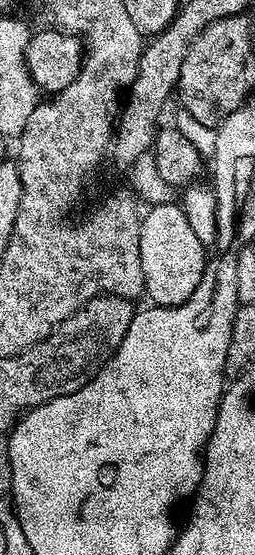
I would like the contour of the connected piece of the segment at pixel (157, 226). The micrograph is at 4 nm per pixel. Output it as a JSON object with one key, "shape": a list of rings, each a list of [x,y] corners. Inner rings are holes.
{"shape":[[[177,202],[156,203],[149,208],[142,216],[142,224],[140,225],[140,265],[144,269],[144,285],[146,286],[145,298],[150,298],[149,302],[156,307],[178,307],[184,301],[188,301],[188,297],[192,297],[192,293],[196,293],[196,285],[200,285],[200,277],[206,271],[206,260],[208,258],[207,244],[202,243],[196,238],[196,232],[188,225],[188,217],[184,217],[184,209]]]}

